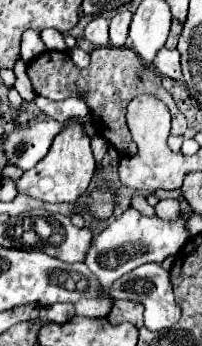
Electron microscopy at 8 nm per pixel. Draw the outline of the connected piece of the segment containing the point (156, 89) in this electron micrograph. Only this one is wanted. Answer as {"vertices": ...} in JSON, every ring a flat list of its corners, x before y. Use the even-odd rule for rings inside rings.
{"vertices":[[100,47,92,51,92,63,88,69,80,69,72,63,66,51,44,51,28,63,28,77,36,95,42,95,52,101,62,101,66,97,86,95,86,103,92,111,92,121,96,131,110,141,120,153,136,155,136,145,132,143,128,125,126,125,126,107,128,103,142,93,162,99,172,113,172,135,182,135,186,131,186,117,178,111,172,95,162,87,160,75,142,63,142,59,128,47]]}

